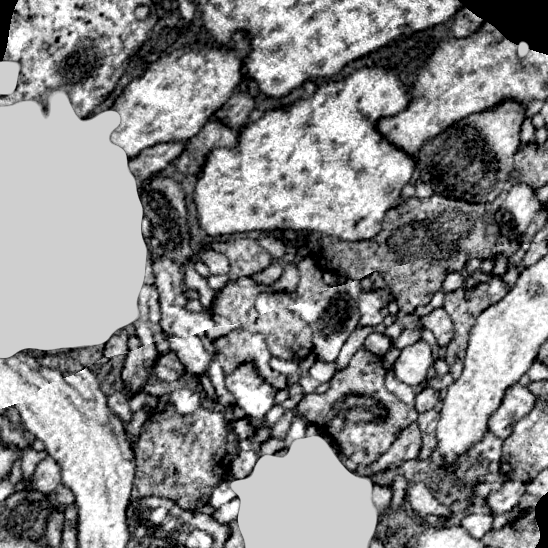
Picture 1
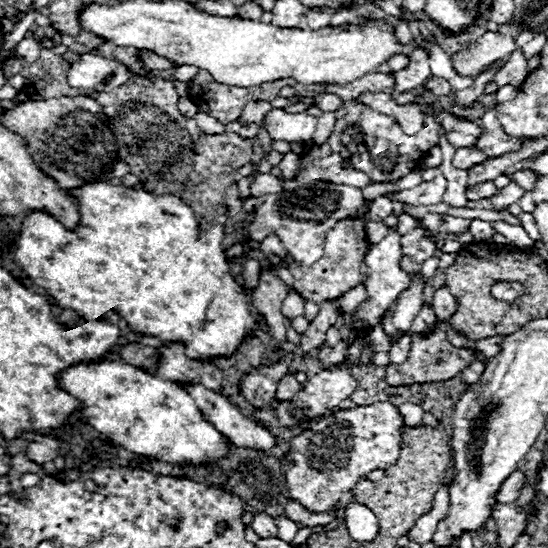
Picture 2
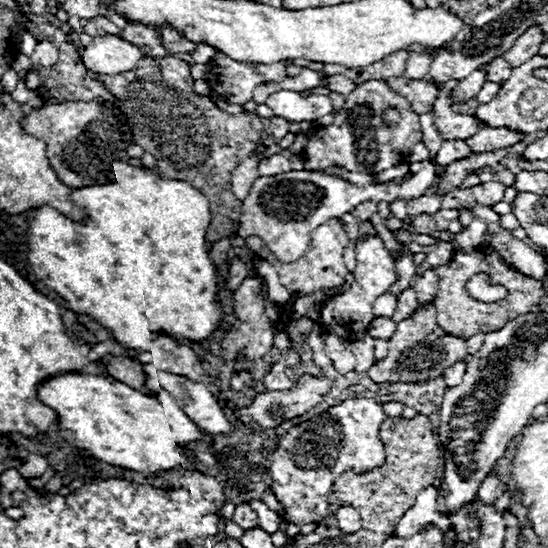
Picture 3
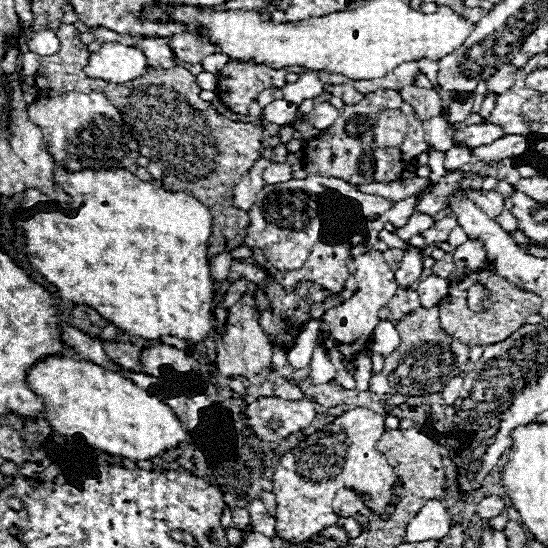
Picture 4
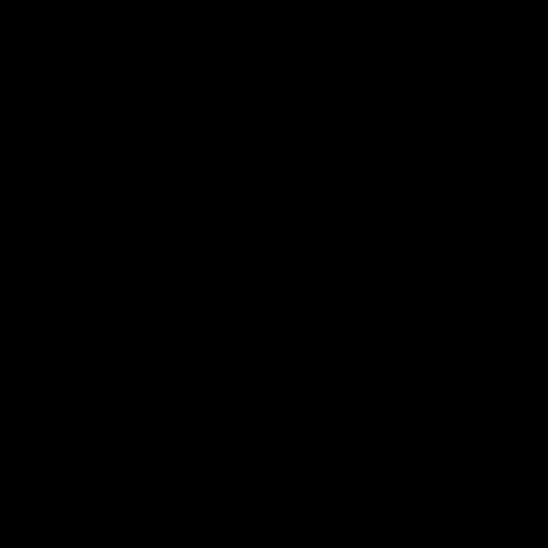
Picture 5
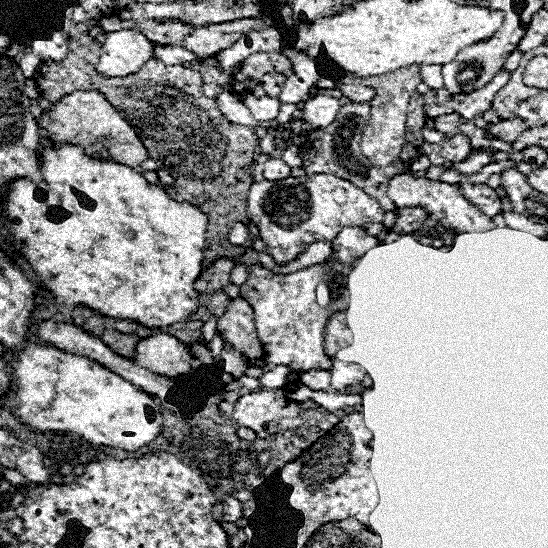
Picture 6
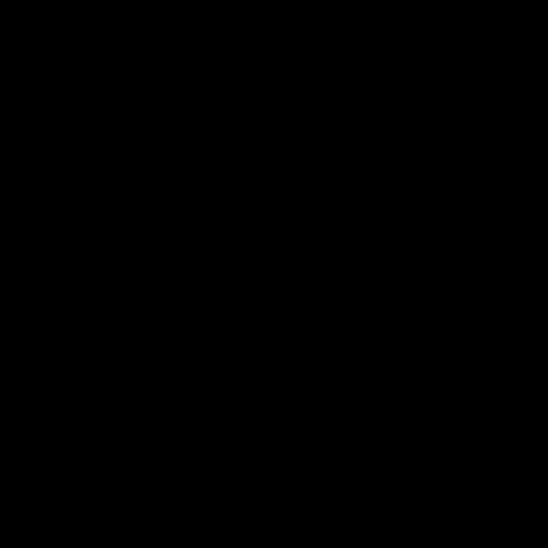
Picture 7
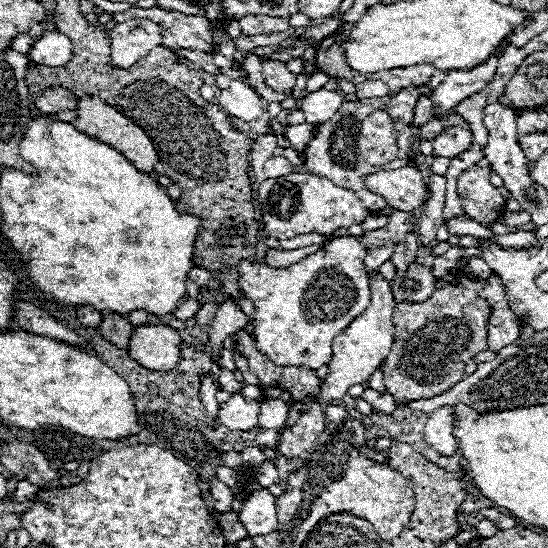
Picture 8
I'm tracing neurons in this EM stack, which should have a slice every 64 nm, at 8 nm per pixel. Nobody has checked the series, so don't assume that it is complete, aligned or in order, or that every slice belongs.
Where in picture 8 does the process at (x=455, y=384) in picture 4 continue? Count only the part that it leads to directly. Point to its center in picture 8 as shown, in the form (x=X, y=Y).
(x=439, y=432)

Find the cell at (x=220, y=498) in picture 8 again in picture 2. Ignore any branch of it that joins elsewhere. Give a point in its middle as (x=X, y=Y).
(x=265, y=527)

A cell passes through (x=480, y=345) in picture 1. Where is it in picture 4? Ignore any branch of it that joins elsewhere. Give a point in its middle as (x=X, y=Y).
(x=365, y=43)

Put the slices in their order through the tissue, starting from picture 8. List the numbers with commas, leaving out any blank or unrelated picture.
8, 6, 4, 3, 2, 1

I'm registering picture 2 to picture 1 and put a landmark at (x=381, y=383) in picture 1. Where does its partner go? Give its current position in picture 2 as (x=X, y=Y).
(x=326, y=149)

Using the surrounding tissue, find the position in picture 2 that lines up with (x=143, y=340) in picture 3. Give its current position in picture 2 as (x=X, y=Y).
(x=154, y=323)

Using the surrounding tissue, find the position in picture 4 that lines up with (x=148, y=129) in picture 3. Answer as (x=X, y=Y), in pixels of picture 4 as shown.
(x=150, y=139)

